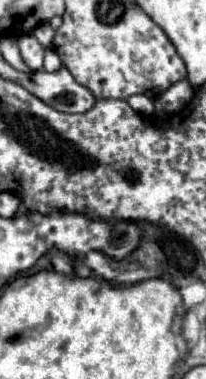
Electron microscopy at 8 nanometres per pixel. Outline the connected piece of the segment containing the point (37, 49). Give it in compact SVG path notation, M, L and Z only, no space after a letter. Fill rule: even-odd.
M25 33L25 35L17 37L17 43L19 43L19 49L21 49L23 61L25 61L33 71L43 69L45 49L43 49L41 43L35 39L35 35L33 35L33 33Z

